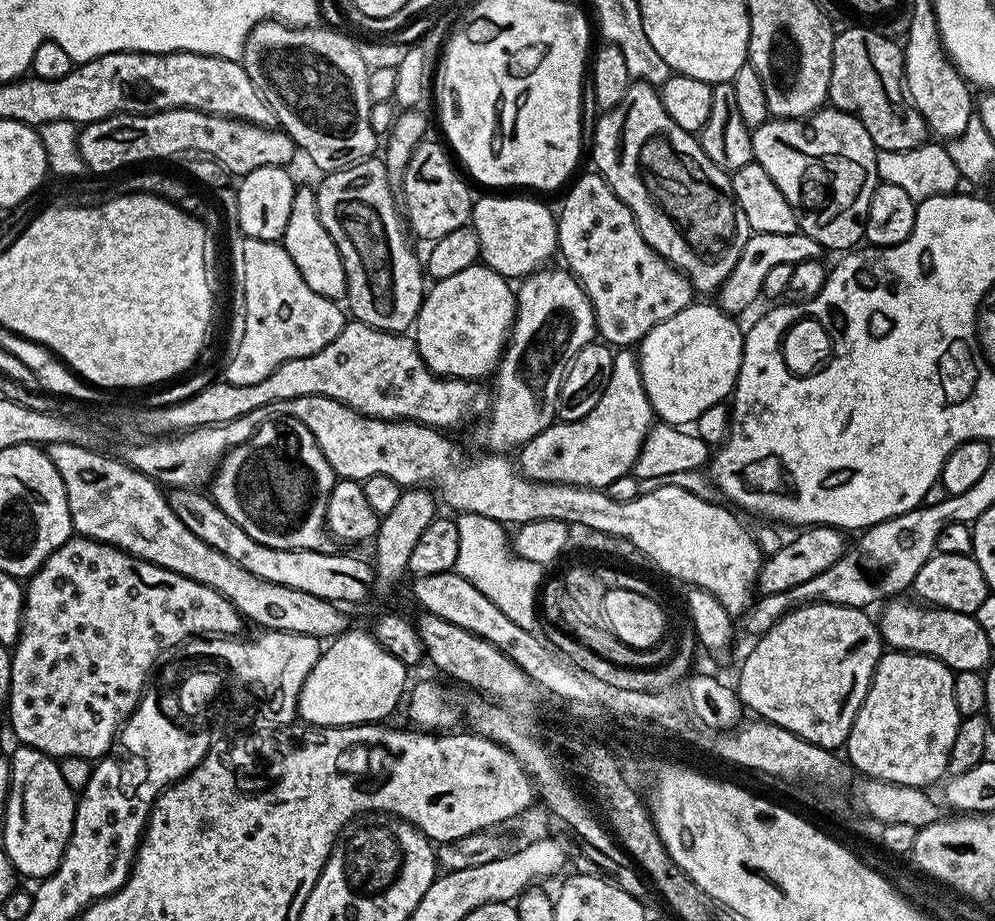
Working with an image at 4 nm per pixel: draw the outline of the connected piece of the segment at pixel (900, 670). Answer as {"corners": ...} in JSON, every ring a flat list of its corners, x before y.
{"corners":[[895,650,885,651,881,655,866,698,852,723,846,745,848,760,861,772,861,777,927,789,928,784,936,779,939,781,948,772,950,746,954,746,954,734,958,734,962,719,954,702,953,675,951,668,933,656]]}

